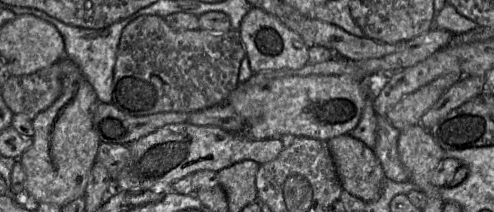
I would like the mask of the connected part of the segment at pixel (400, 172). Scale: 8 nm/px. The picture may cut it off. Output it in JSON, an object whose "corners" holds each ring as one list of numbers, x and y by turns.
{"corners":[[377,116,377,140,374,152,382,165,385,178,394,182,409,180,409,172,398,154,399,136,400,131,391,125,386,116]]}

